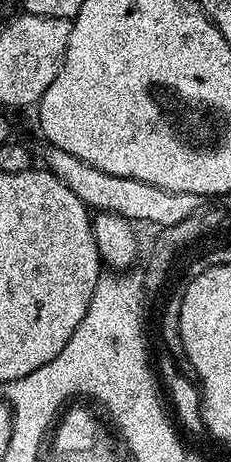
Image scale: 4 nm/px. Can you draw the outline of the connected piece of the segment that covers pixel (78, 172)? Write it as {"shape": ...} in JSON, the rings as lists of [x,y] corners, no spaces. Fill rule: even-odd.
{"shape":[[[41,144],[41,147],[36,147],[35,150],[36,157],[38,159],[41,158],[43,161],[44,169],[48,170],[50,174],[54,174],[56,178],[59,179],[63,184],[67,184],[67,188],[71,188],[71,192],[75,192],[75,196],[79,196],[79,200],[84,204],[84,206],[89,207],[90,211],[100,212],[102,214],[118,214],[119,216],[123,216],[127,221],[140,224],[140,222],[150,222],[153,225],[153,228],[160,228],[163,226],[170,226],[171,224],[179,224],[179,220],[187,220],[187,216],[195,216],[196,214],[200,214],[203,209],[203,198],[202,195],[196,194],[195,192],[175,192],[174,190],[164,190],[163,188],[159,188],[155,184],[147,184],[143,180],[135,180],[134,178],[128,178],[127,176],[115,176],[111,172],[103,172],[99,168],[95,168],[91,164],[87,164],[83,160],[79,160],[79,156],[71,156],[71,152],[63,152],[63,148],[59,148],[58,146],[50,146],[48,144]]]}

